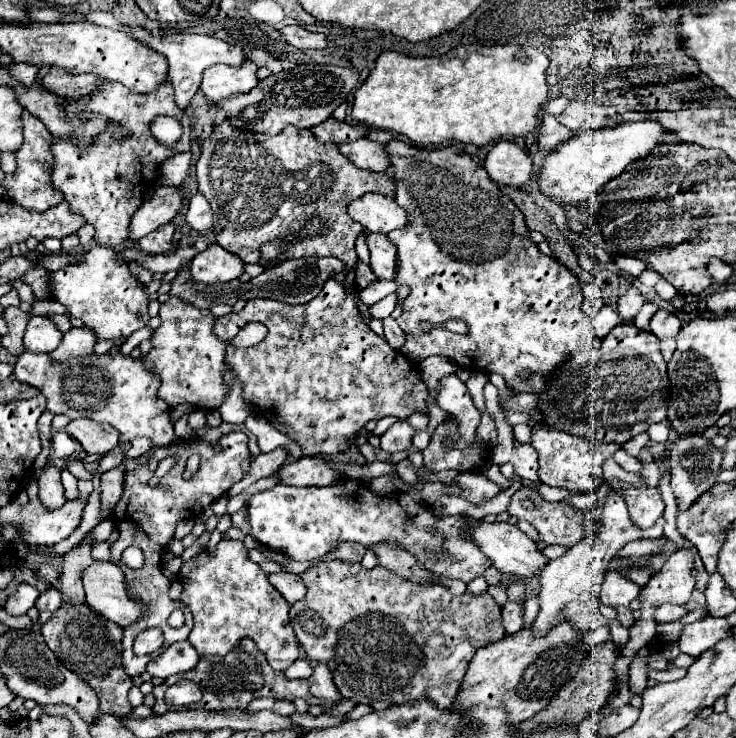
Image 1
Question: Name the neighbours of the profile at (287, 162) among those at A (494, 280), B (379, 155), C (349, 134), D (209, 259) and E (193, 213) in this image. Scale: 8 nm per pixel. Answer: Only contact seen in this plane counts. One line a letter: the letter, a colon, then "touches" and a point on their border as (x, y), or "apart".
A: touches (394, 181)
B: touches (356, 165)
C: touches (322, 141)
D: touches (229, 251)
E: touches (210, 208)

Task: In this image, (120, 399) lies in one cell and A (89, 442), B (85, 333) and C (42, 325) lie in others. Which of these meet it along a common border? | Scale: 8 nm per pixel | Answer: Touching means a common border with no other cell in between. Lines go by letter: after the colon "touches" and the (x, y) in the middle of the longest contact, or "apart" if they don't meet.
A: touches (106, 423)
B: touches (69, 357)
C: touches (37, 352)

